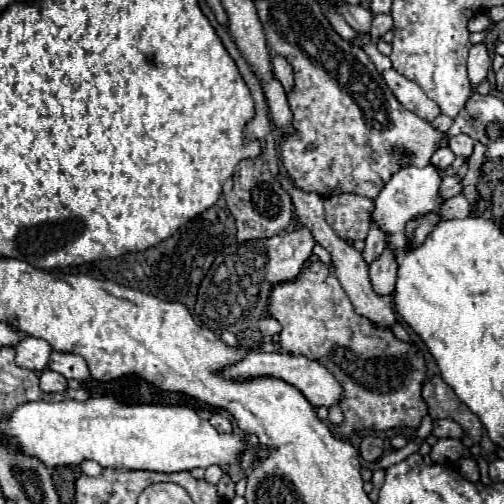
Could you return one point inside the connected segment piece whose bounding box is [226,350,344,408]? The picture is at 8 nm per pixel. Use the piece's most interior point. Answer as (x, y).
(312, 379)

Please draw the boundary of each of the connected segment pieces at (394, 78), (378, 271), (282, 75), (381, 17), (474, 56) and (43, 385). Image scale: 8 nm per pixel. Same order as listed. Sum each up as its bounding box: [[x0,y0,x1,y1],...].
[[382,70,440,122],[370,248,398,296],[272,56,294,92],[370,14,392,40],[468,44,490,92],[40,368,66,394]]

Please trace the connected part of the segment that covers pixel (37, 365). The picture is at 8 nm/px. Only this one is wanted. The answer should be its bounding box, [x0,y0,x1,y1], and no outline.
[16,336,52,372]

